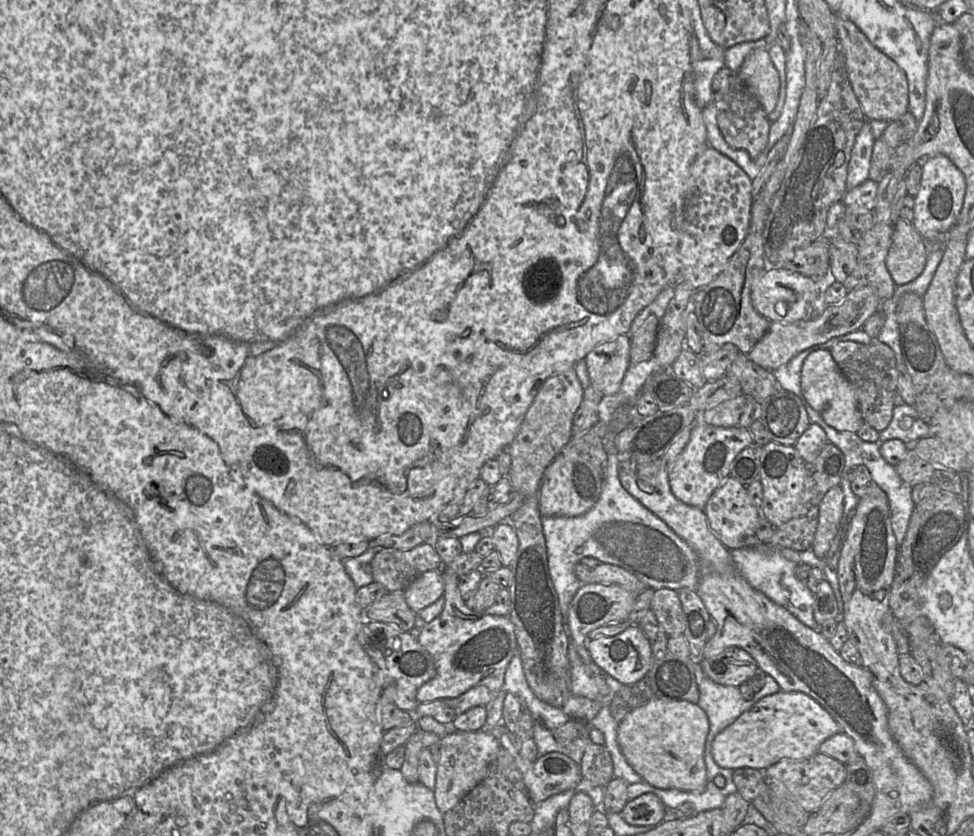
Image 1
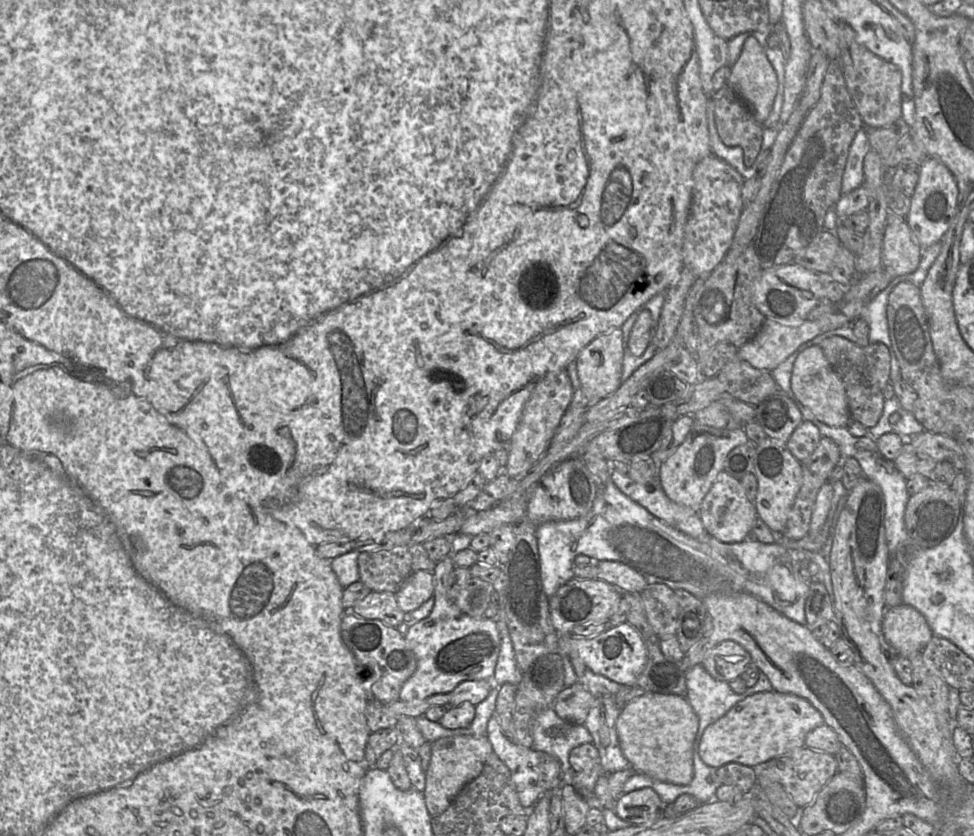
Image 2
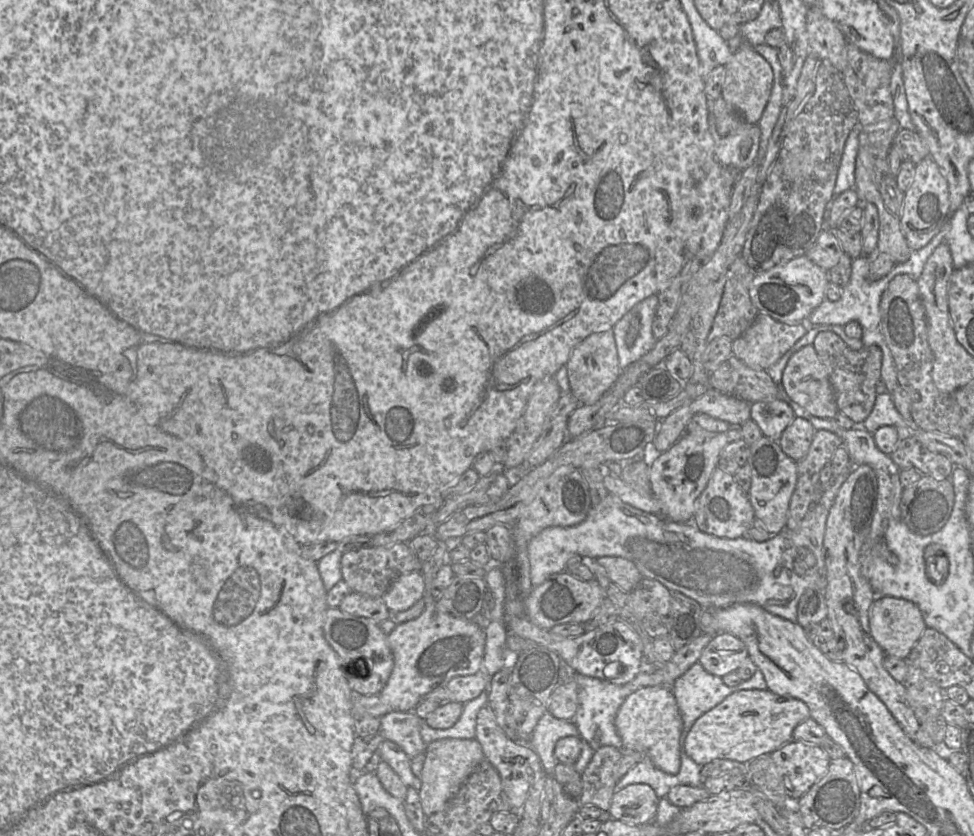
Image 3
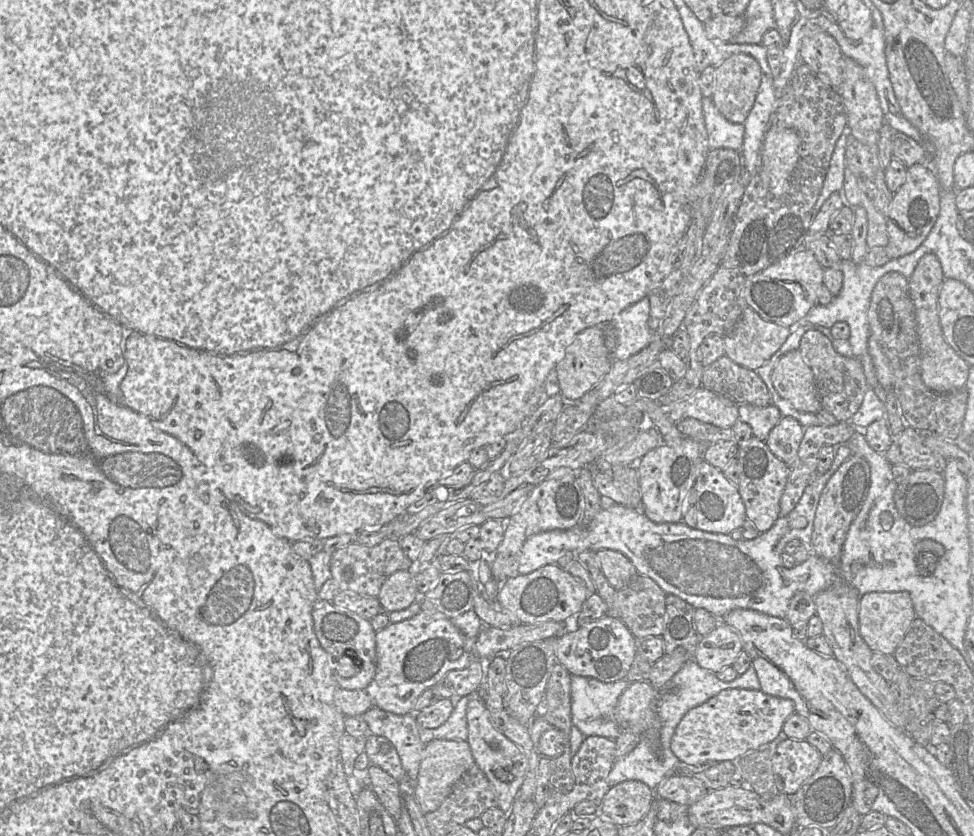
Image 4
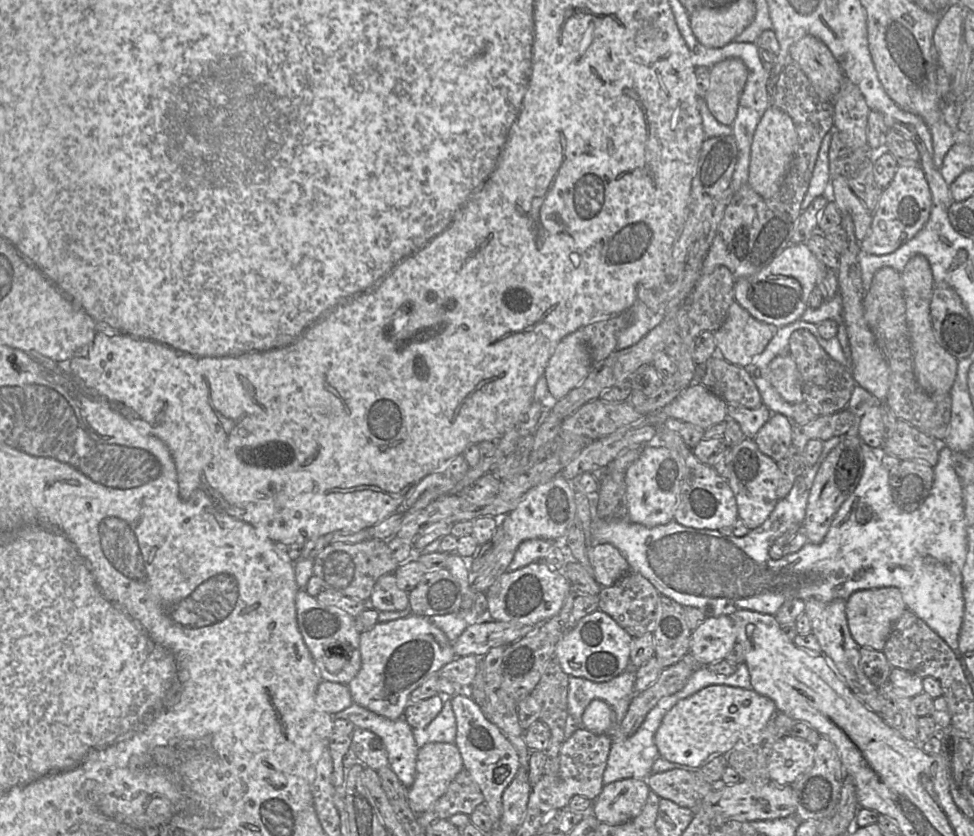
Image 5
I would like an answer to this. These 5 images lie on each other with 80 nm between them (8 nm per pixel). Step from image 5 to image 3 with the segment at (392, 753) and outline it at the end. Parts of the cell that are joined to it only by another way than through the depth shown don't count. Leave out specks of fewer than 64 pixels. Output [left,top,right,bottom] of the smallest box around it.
[379,711,428,760]

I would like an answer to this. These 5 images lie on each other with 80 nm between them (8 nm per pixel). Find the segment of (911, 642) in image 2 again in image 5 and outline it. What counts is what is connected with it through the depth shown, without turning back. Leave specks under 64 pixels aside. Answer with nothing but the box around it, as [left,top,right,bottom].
[846,587,907,651]

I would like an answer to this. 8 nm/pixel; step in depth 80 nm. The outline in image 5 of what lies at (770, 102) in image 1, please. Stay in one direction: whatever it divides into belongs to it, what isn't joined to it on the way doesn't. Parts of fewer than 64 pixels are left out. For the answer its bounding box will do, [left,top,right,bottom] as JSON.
[703,58,748,124]

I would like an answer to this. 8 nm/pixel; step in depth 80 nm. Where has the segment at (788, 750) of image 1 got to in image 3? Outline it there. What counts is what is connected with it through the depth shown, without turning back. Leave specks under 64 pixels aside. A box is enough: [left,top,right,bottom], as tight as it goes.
[681,690,810,766]

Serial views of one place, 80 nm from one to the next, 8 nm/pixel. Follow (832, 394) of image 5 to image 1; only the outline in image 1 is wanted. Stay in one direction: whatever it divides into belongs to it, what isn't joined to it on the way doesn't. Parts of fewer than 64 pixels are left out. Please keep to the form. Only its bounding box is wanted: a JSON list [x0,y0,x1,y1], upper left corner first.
[829,340,898,432]

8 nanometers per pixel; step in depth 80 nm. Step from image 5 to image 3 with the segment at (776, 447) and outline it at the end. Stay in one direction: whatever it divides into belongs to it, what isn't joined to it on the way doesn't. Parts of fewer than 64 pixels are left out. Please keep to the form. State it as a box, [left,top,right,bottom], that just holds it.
[778,417,815,462]

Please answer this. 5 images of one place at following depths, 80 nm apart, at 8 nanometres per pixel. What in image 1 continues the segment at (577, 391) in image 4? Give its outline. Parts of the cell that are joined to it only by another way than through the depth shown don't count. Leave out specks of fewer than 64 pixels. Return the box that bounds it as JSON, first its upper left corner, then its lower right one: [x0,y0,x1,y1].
[583,335,630,396]

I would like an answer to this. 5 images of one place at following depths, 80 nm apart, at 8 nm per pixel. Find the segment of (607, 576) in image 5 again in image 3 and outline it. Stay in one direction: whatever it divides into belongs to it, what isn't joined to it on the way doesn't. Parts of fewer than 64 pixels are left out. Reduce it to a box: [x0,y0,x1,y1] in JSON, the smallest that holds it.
[594,556,643,593]

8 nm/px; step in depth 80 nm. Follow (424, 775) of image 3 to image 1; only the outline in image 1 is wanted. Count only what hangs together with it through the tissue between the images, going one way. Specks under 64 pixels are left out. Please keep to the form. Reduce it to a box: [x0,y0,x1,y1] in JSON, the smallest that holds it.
[433,730,500,813]

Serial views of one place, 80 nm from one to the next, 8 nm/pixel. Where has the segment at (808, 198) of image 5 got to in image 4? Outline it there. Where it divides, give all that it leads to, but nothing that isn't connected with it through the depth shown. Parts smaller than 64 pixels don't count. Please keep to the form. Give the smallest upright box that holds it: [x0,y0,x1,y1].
[815,127,850,213]

